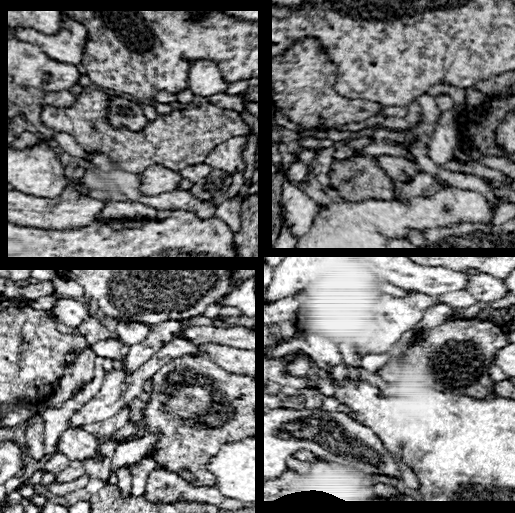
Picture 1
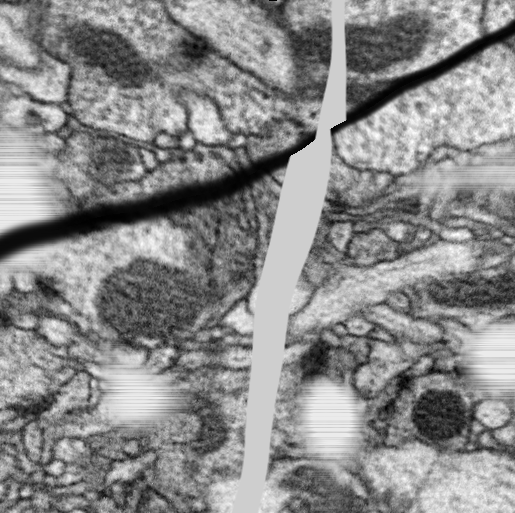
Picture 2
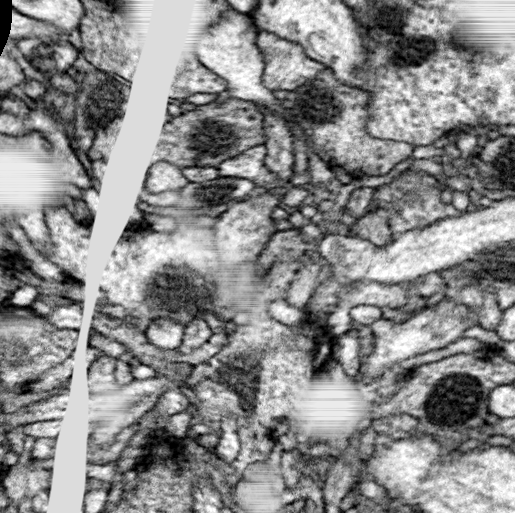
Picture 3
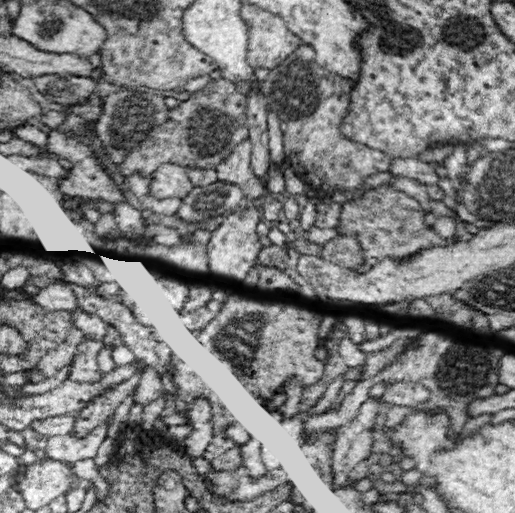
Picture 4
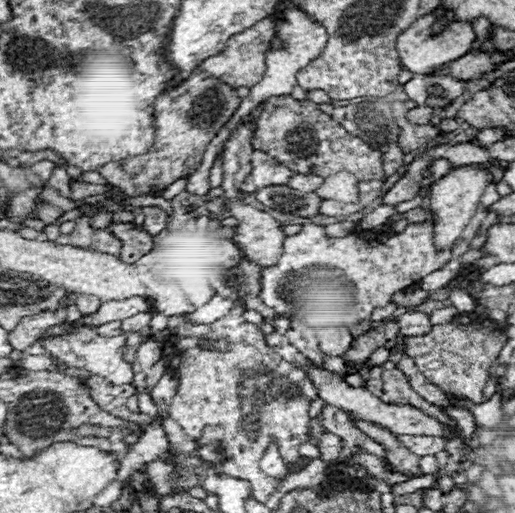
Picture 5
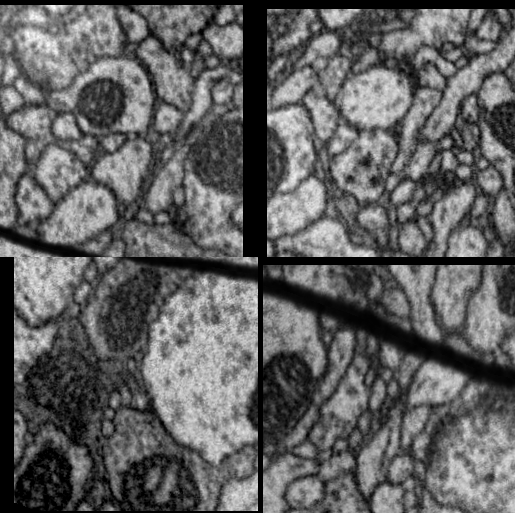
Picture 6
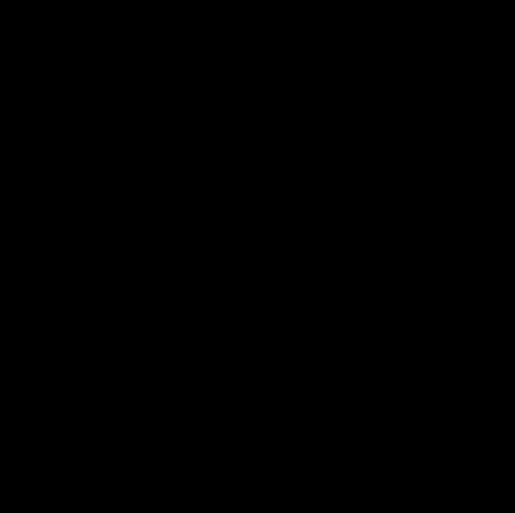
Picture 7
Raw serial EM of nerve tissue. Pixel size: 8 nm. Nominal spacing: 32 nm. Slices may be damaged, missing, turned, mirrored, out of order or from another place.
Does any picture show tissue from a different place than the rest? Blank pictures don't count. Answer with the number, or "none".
6

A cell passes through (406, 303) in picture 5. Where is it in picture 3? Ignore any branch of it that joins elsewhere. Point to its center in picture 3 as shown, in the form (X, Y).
(79, 293)

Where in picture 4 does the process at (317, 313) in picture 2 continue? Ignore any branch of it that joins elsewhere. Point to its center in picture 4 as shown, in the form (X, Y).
(438, 270)

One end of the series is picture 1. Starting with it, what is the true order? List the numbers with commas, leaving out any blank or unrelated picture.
1, 2, 5, 3, 4

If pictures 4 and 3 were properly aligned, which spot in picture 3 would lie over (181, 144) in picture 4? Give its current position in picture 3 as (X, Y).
(178, 146)

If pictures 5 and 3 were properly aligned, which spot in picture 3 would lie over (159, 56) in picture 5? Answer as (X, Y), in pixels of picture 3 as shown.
(364, 54)

